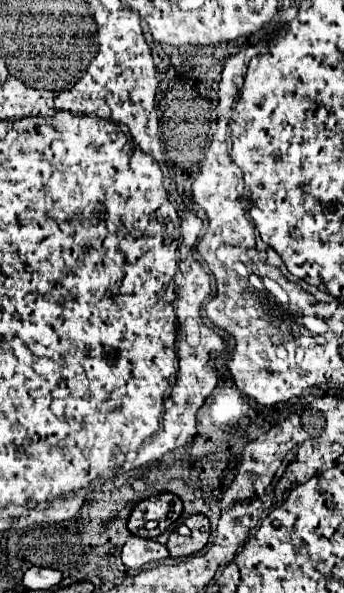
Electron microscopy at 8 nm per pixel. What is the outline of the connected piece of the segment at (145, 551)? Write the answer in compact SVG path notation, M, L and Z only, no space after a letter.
M130 537L122 547L122 563L130 569L140 569L146 563L154 563L168 557L166 545L154 541L154 539L142 539L142 537Z

